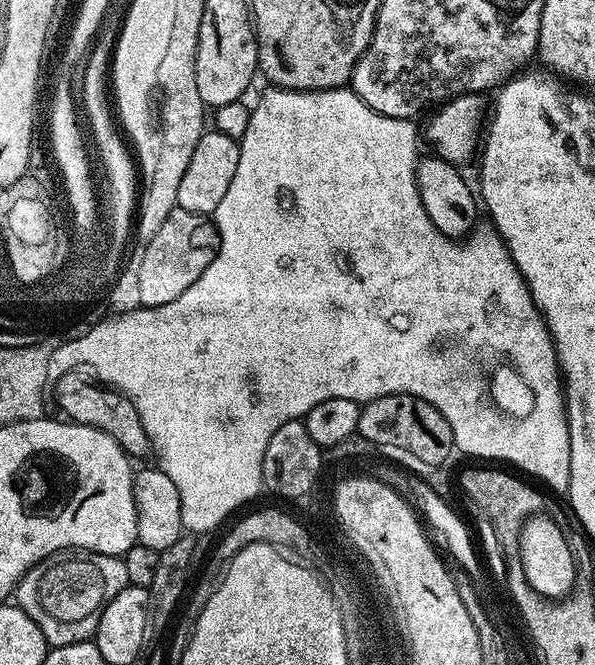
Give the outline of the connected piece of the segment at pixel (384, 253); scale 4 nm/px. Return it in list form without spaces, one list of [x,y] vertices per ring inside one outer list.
[[[273,87],[268,91],[272,92],[266,93],[257,102],[256,108],[254,104],[254,107],[251,109],[252,117],[246,126],[246,134],[238,141],[240,145],[238,170],[234,172],[234,182],[230,182],[230,190],[226,190],[226,195],[223,196],[222,202],[218,202],[214,213],[216,231],[220,234],[220,251],[216,253],[214,262],[210,262],[210,266],[204,271],[202,278],[198,278],[198,282],[194,282],[194,286],[190,286],[190,290],[186,290],[186,294],[178,294],[178,298],[174,298],[174,302],[166,302],[162,306],[155,307],[153,311],[138,309],[135,314],[132,314],[128,310],[123,319],[112,320],[107,325],[101,324],[99,328],[96,328],[89,335],[69,345],[60,347],[59,351],[54,352],[55,356],[52,356],[52,360],[49,362],[49,381],[58,381],[62,378],[62,374],[73,370],[87,369],[88,372],[104,376],[103,385],[109,388],[115,388],[117,392],[120,392],[126,398],[130,398],[134,410],[138,412],[142,430],[148,439],[148,447],[151,455],[153,457],[156,455],[157,461],[155,460],[155,463],[158,465],[160,471],[166,474],[166,478],[170,478],[170,482],[174,482],[174,486],[178,486],[178,498],[182,506],[184,532],[188,534],[214,531],[235,508],[242,507],[247,500],[254,499],[259,492],[262,492],[264,482],[262,478],[262,454],[266,454],[266,442],[270,442],[270,438],[274,438],[274,430],[278,430],[278,426],[282,426],[286,422],[301,419],[311,408],[318,406],[318,402],[326,402],[330,398],[350,398],[357,402],[367,402],[379,396],[389,396],[391,392],[405,392],[411,396],[421,396],[423,400],[430,402],[430,406],[434,406],[442,414],[442,418],[446,418],[446,422],[450,422],[452,443],[459,451],[461,448],[468,456],[481,456],[484,459],[481,461],[484,462],[503,462],[505,465],[513,464],[513,466],[508,466],[511,466],[513,469],[521,468],[521,470],[516,469],[521,473],[527,474],[526,472],[529,472],[530,475],[537,476],[542,483],[549,484],[556,492],[564,492],[567,488],[569,491],[570,485],[573,483],[570,478],[570,430],[568,429],[568,410],[566,407],[566,397],[556,343],[553,340],[548,321],[545,319],[543,313],[540,312],[538,305],[536,305],[528,289],[528,284],[518,270],[514,258],[508,253],[508,248],[504,245],[503,238],[495,231],[489,230],[485,236],[476,237],[476,234],[469,235],[466,240],[468,244],[463,244],[465,242],[463,239],[442,234],[434,226],[434,222],[430,222],[430,218],[422,206],[420,195],[416,189],[416,161],[418,159],[418,151],[416,152],[416,128],[412,120],[399,120],[398,118],[390,118],[389,116],[383,116],[382,114],[373,112],[370,106],[366,106],[366,102],[362,102],[362,98],[358,98],[355,92],[349,90],[347,87],[331,88],[325,92],[289,92],[278,87]]]

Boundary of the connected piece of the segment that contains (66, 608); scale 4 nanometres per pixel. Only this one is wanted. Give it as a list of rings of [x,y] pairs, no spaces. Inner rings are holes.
[[[69,550],[47,556],[32,567],[17,584],[14,603],[42,630],[52,648],[61,648],[92,640],[104,605],[126,587],[129,587],[128,575],[121,557]]]

